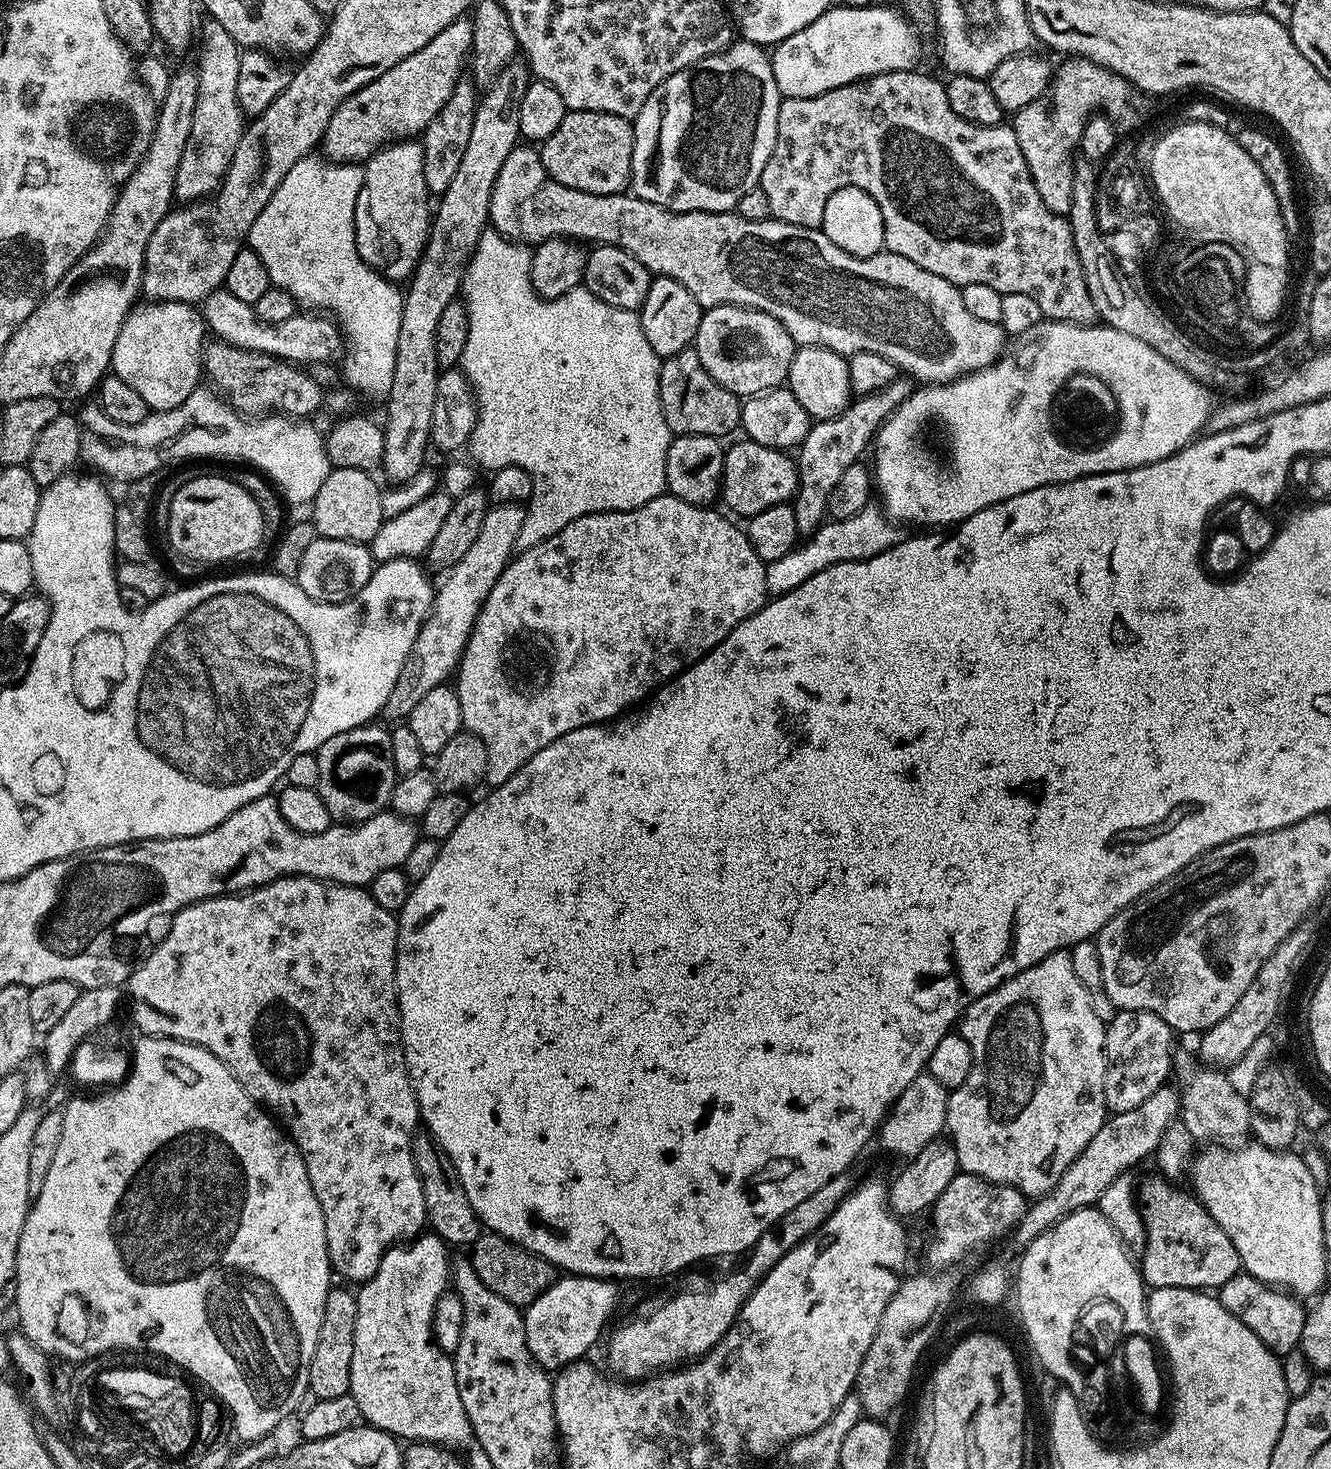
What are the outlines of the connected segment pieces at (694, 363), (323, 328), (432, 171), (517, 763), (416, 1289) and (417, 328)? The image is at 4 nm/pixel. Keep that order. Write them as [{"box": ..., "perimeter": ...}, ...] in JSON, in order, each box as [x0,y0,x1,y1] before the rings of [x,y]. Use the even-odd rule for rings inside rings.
[{"box":[660,347,741,438],"perimeter":[[[695,347],[684,348],[676,356],[669,356],[660,365],[660,405],[668,428],[676,436],[714,436],[724,438],[727,432],[741,427],[741,397],[726,390],[702,366]]]},{"box":[202,286,342,366],"perimeter":[[[223,286],[211,289],[202,301],[202,319],[207,331],[211,335],[213,332],[225,345],[242,348],[246,352],[268,353],[276,358],[285,356],[286,359],[293,360],[291,363],[296,366],[320,364],[323,360],[330,359],[339,346],[342,346],[337,321],[324,314],[319,315],[322,316],[320,318],[312,318],[313,315],[308,312],[301,314],[293,314],[283,324],[266,324],[256,318],[253,305],[234,298],[234,294],[230,294]]]},{"box":[422,75,478,194],"perimeter":[[[471,75],[464,76],[452,85],[450,98],[444,100],[444,104],[434,118],[424,127],[422,143],[424,146],[424,182],[428,185],[428,191],[432,194],[443,194],[450,186],[458,166],[462,162],[462,154],[466,154],[466,142],[470,142],[470,126],[472,115],[476,113],[478,103],[478,84]]]},{"box":[454,494,770,786],"perimeter":[[[665,494],[654,498],[650,502],[646,502],[641,508],[635,508],[629,512],[595,512],[589,516],[578,518],[574,522],[570,522],[570,526],[558,530],[558,534],[543,540],[538,546],[525,548],[519,554],[513,555],[507,566],[502,570],[500,577],[494,582],[490,594],[486,597],[484,604],[480,608],[480,613],[476,615],[476,624],[472,628],[472,633],[468,635],[468,644],[464,647],[464,653],[460,656],[459,665],[454,673],[454,680],[456,679],[454,687],[456,689],[456,697],[460,703],[460,718],[463,727],[480,739],[488,755],[486,758],[486,774],[484,775],[485,785],[495,786],[506,782],[527,760],[534,758],[534,754],[538,754],[538,750],[550,746],[550,742],[554,742],[574,730],[586,728],[589,724],[604,724],[605,722],[615,721],[623,713],[620,711],[627,704],[636,704],[640,699],[643,701],[645,698],[651,697],[657,688],[667,684],[669,680],[673,679],[681,670],[687,668],[688,665],[695,664],[696,661],[702,659],[711,648],[719,646],[734,629],[742,622],[749,620],[754,613],[759,612],[768,603],[770,597],[768,595],[768,587],[766,586],[766,565],[763,560],[758,558],[758,554],[754,554],[754,548],[748,540],[747,531],[743,527],[735,528],[726,517],[719,516],[718,513],[711,512],[712,510],[711,507],[687,504],[685,500],[680,500],[671,494]]]},{"box":[350,1234,474,1448],"perimeter":[[[421,1234],[415,1237],[415,1239],[411,1241],[411,1244],[412,1248],[404,1248],[408,1246],[393,1246],[389,1248],[388,1251],[385,1252],[375,1276],[361,1287],[364,1288],[361,1292],[358,1292],[358,1295],[356,1296],[358,1322],[356,1323],[356,1329],[354,1330],[354,1354],[350,1358],[350,1362],[358,1362],[358,1352],[376,1352],[376,1354],[384,1354],[384,1425],[380,1427],[382,1431],[390,1432],[397,1438],[412,1436],[416,1432],[416,1419],[421,1416],[421,1418],[424,1419],[420,1424],[419,1439],[421,1441],[437,1446],[453,1446],[452,1444],[457,1444],[458,1447],[464,1448],[468,1443],[473,1443],[474,1437],[472,1426],[469,1423],[468,1416],[463,1408],[462,1398],[459,1397],[453,1357],[438,1347],[430,1327],[432,1312],[436,1309],[436,1304],[440,1301],[440,1297],[445,1295],[446,1289],[450,1284],[450,1261],[448,1262],[448,1251],[450,1251],[450,1248],[445,1241],[441,1240],[440,1237],[435,1234]],[[439,1412],[444,1412],[444,1420],[428,1420],[431,1416],[438,1415]]]},{"box":[382,195,489,480],"perimeter":[[[441,195],[438,200],[438,210],[440,213],[435,213],[434,219],[430,224],[430,236],[426,251],[423,253],[422,259],[417,263],[414,269],[414,275],[411,277],[410,283],[406,288],[406,295],[404,296],[404,309],[402,310],[402,322],[400,323],[400,329],[398,330],[398,350],[396,351],[396,365],[394,366],[394,378],[392,379],[392,388],[388,391],[386,397],[386,403],[388,403],[388,417],[382,420],[382,427],[384,429],[384,459],[382,461],[382,469],[392,480],[408,480],[416,471],[420,468],[420,463],[424,460],[424,447],[428,448],[429,430],[431,428],[431,415],[434,412],[434,402],[436,398],[436,383],[438,377],[438,369],[436,367],[436,327],[438,322],[442,318],[442,310],[446,310],[446,306],[453,303],[453,300],[457,297],[458,289],[462,284],[462,269],[467,265],[468,257],[473,248],[476,247],[477,242],[480,241],[480,233],[485,231],[486,223],[489,221],[488,208],[484,204],[448,204],[448,200],[445,196]]]}]

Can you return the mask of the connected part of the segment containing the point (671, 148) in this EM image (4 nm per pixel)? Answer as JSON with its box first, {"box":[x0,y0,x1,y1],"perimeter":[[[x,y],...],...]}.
{"box":[630,38,782,212],"perimeter":[[[743,38],[737,39],[737,41],[737,44],[730,45],[725,52],[720,52],[717,56],[709,58],[708,64],[710,67],[716,68],[716,76],[711,76],[706,70],[696,70],[696,84],[692,84],[688,100],[680,100],[680,104],[668,104],[668,116],[672,116],[672,120],[664,120],[664,152],[660,152],[660,176],[656,176],[656,180],[652,180],[652,176],[644,176],[644,168],[640,168],[640,164],[632,164],[630,188],[640,199],[649,200],[650,203],[668,208],[672,212],[732,212],[736,207],[736,203],[742,198],[742,194],[746,194],[750,189],[759,185],[762,170],[776,145],[778,110],[780,109],[782,93],[776,84],[776,79],[772,76],[771,59],[760,53],[763,52],[761,45],[754,44],[751,40]]]}

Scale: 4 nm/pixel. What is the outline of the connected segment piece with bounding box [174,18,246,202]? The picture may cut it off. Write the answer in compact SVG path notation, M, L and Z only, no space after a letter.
M216 18L208 24L208 41L200 52L198 94L194 106L192 136L184 151L184 157L176 171L175 199L180 202L196 202L207 188L215 189L223 181L228 170L228 161L236 152L240 137L246 127L242 119L240 103L236 97L240 77L241 49L232 35Z

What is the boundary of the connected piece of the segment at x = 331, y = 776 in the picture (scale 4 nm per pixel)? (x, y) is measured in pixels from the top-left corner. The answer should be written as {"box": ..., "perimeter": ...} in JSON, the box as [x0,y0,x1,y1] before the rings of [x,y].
{"box":[316,726,398,824],"perimeter":[[[361,726],[353,729],[351,738],[342,746],[333,741],[323,744],[316,752],[318,758],[318,786],[322,802],[326,802],[326,810],[330,810],[333,821],[341,824],[361,824],[364,820],[372,820],[379,816],[390,805],[391,794],[396,786],[398,773],[392,755],[390,754],[390,732],[384,728],[370,728]]]}

